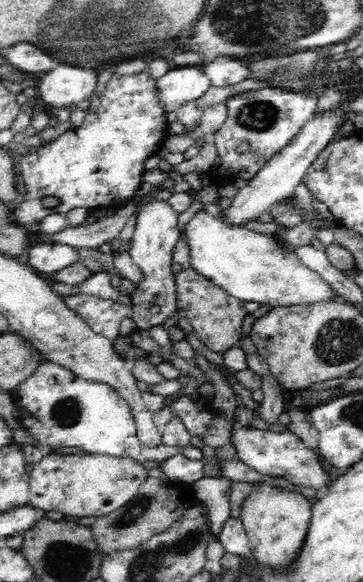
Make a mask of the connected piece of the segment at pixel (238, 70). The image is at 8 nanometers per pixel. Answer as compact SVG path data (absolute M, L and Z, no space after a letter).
M214 59L208 65L201 65L202 71L211 79L213 87L228 87L228 85L236 85L253 74L248 68L246 62L241 60L230 59Z

